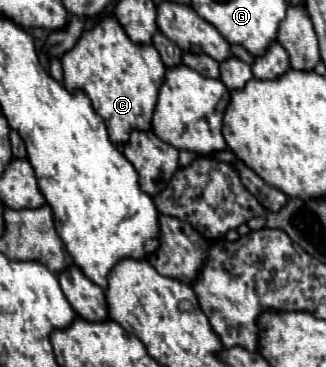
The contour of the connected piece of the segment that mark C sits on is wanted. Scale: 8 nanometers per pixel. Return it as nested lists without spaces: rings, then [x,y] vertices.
[[[115,16],[101,18],[91,30],[83,32],[77,44],[61,56],[65,88],[81,88],[105,120],[113,144],[125,144],[131,130],[151,130],[151,116],[157,102],[165,66],[151,44],[133,42]]]

